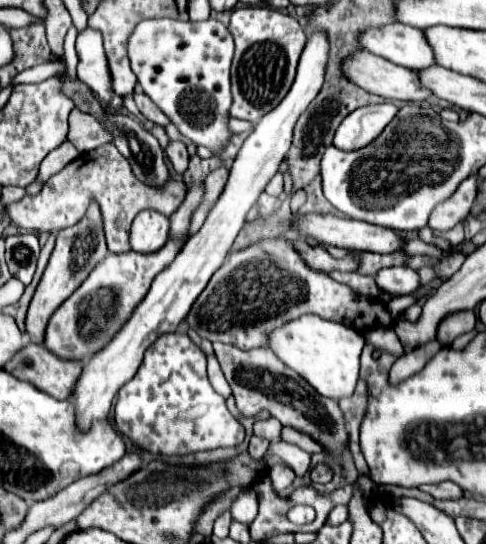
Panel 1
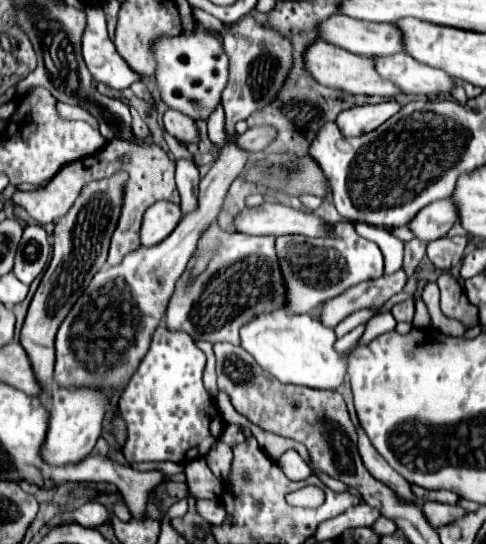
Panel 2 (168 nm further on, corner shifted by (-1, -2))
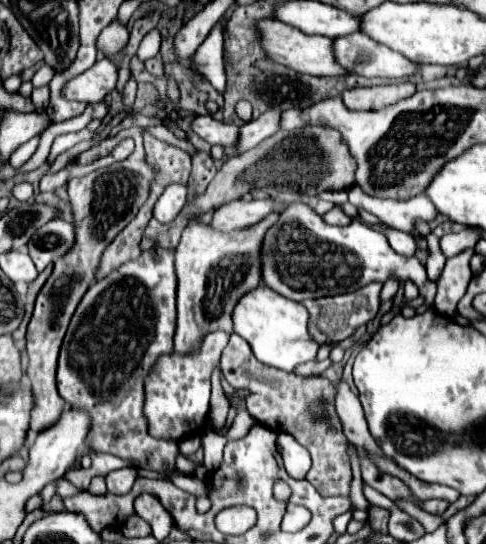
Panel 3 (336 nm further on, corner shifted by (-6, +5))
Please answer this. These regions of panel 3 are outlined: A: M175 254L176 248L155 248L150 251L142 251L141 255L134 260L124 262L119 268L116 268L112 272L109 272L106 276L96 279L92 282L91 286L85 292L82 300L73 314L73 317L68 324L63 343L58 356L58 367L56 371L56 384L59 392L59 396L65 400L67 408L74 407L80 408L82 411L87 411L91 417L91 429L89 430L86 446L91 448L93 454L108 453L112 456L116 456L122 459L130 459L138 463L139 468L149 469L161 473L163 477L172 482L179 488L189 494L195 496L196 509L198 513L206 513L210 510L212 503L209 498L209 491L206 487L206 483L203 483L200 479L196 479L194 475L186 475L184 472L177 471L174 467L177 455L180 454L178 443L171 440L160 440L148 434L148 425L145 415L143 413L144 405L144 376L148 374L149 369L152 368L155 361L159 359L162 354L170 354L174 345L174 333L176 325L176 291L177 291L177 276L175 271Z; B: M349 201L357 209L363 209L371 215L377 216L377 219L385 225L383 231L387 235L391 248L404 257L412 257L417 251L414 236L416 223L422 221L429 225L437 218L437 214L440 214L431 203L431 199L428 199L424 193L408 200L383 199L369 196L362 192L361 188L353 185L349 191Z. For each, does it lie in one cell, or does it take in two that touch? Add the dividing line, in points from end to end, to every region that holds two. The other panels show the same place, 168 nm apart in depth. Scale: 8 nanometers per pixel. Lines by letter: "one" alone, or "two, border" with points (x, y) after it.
A: one
B: two, border (385, 228), (396, 228), (413, 235)

